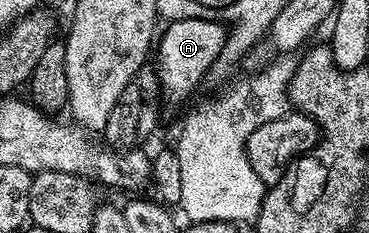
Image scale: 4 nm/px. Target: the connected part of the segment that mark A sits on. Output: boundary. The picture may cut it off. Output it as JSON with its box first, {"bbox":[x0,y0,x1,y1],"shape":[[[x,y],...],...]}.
{"bbox":[154,17,226,102],"shape":[[[203,17],[173,19],[165,26],[168,27],[165,31],[163,28],[159,32],[158,42],[154,47],[154,70],[165,100],[182,102],[203,81],[204,74],[215,65],[220,51],[222,55],[226,47],[226,27],[221,23]]]}

